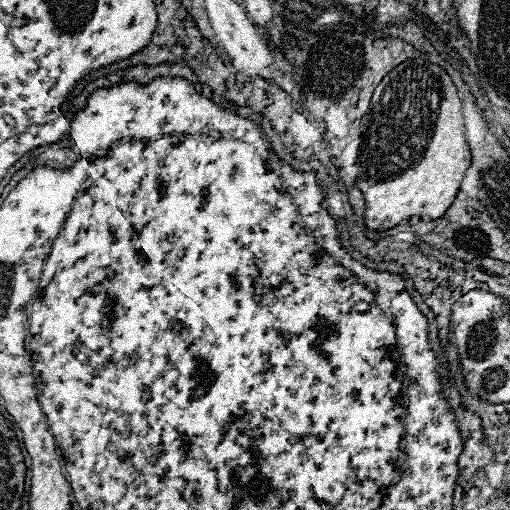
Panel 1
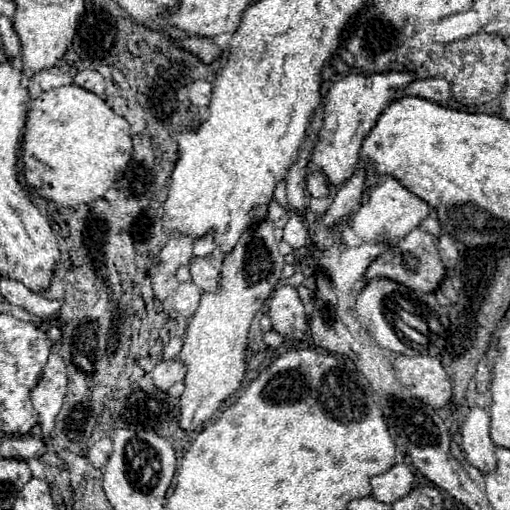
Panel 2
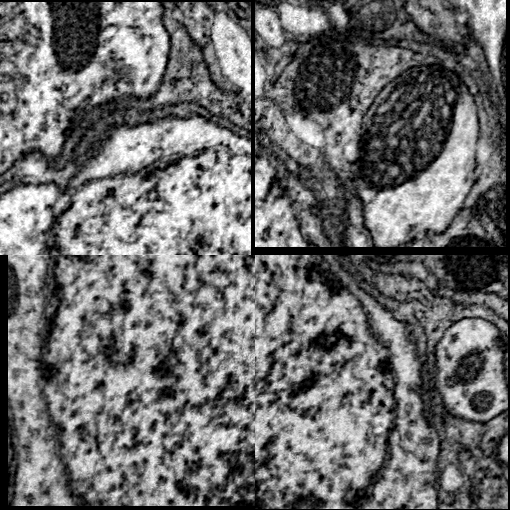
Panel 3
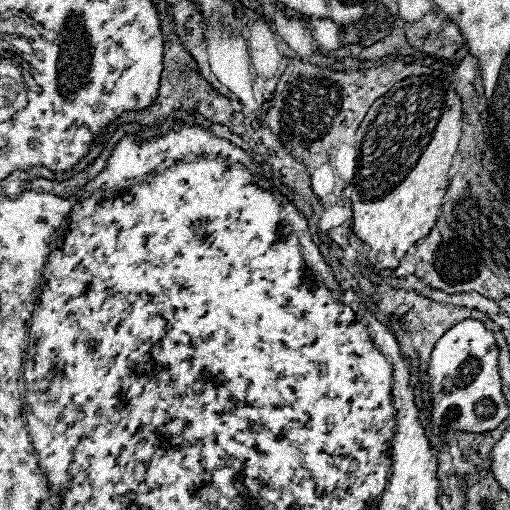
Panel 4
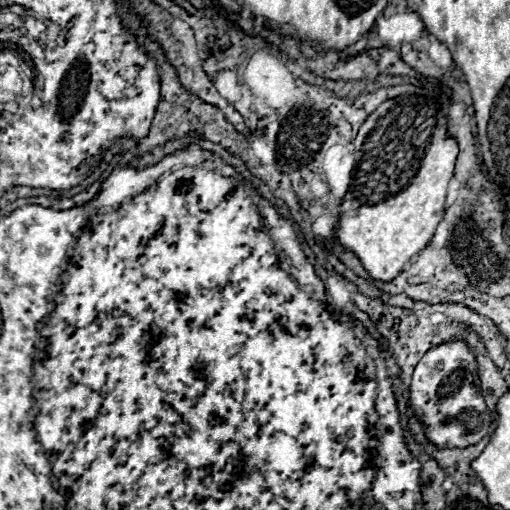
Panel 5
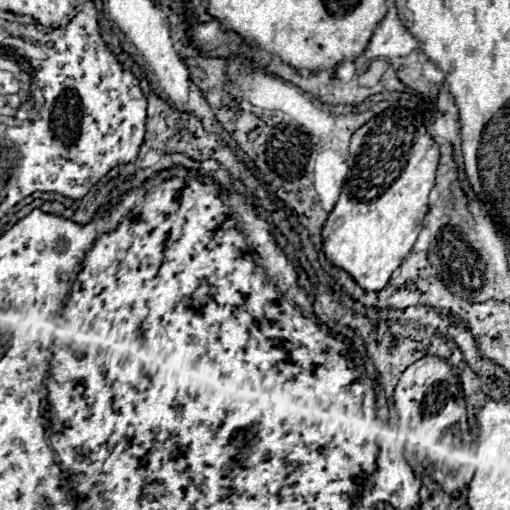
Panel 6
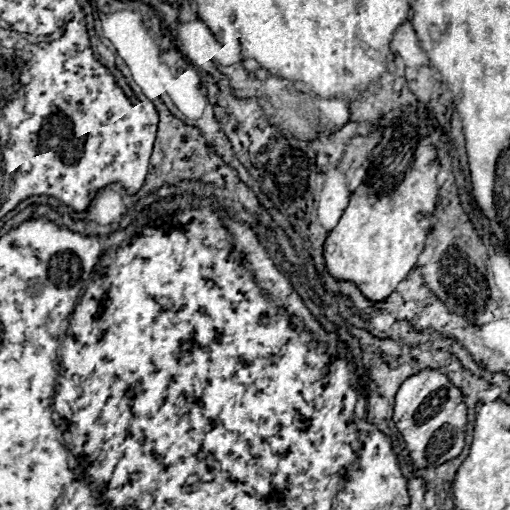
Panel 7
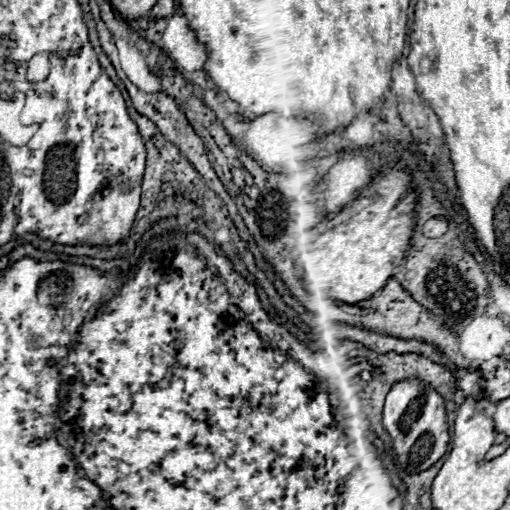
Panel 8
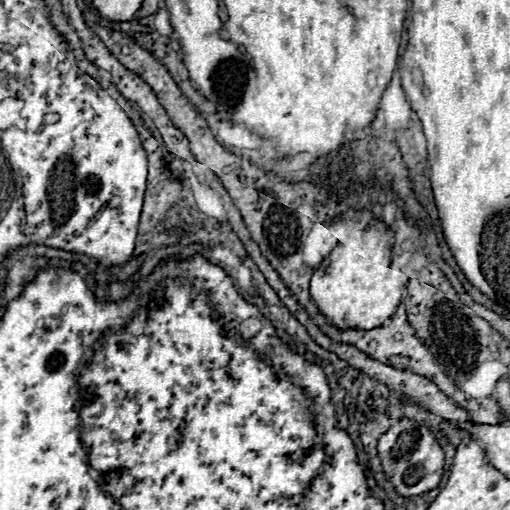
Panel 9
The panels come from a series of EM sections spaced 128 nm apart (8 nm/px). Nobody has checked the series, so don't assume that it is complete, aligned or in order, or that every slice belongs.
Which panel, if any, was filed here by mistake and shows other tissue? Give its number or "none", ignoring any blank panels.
2

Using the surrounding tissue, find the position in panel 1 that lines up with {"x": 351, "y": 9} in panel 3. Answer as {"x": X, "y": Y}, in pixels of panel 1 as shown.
{"x": 347, "y": 16}

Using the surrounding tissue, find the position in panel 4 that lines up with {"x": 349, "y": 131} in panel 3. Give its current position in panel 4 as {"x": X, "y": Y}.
{"x": 351, "y": 139}

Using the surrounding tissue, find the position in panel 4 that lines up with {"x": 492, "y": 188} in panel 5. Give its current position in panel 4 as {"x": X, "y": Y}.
{"x": 482, "y": 179}

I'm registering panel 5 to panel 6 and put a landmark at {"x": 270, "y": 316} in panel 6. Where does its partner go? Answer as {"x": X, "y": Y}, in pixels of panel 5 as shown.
{"x": 275, "y": 318}

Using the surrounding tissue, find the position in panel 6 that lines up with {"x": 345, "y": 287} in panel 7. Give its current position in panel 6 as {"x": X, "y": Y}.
{"x": 334, "y": 292}

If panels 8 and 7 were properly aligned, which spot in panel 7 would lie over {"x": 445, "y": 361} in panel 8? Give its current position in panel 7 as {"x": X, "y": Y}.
{"x": 454, "y": 374}

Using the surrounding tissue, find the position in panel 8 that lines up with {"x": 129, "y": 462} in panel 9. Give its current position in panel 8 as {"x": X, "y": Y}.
{"x": 124, "y": 457}

